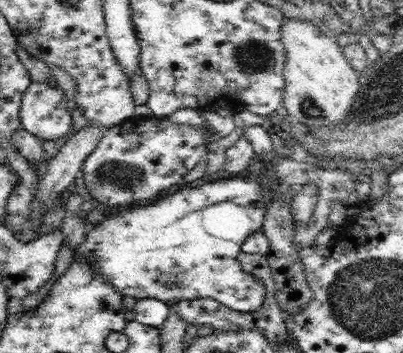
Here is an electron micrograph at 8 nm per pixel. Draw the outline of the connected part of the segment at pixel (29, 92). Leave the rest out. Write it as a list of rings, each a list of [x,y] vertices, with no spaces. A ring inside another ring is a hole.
[[[32,82],[28,84],[26,92],[22,94],[22,102],[19,106],[19,118],[21,127],[31,132],[36,139],[58,140],[66,136],[72,128],[72,111],[66,104],[66,95],[60,88],[52,88],[46,82]]]

